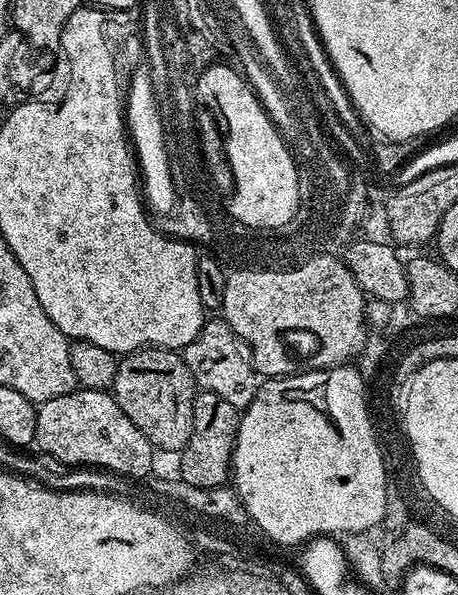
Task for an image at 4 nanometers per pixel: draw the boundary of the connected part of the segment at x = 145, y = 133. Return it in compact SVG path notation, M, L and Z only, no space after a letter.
M139 73L133 79L133 92L125 101L125 123L135 152L139 173L141 176L141 189L146 208L161 215L168 216L176 208L179 194L175 190L175 173L169 165L169 155L165 149L165 133L159 115L159 104L152 89L150 73Z

